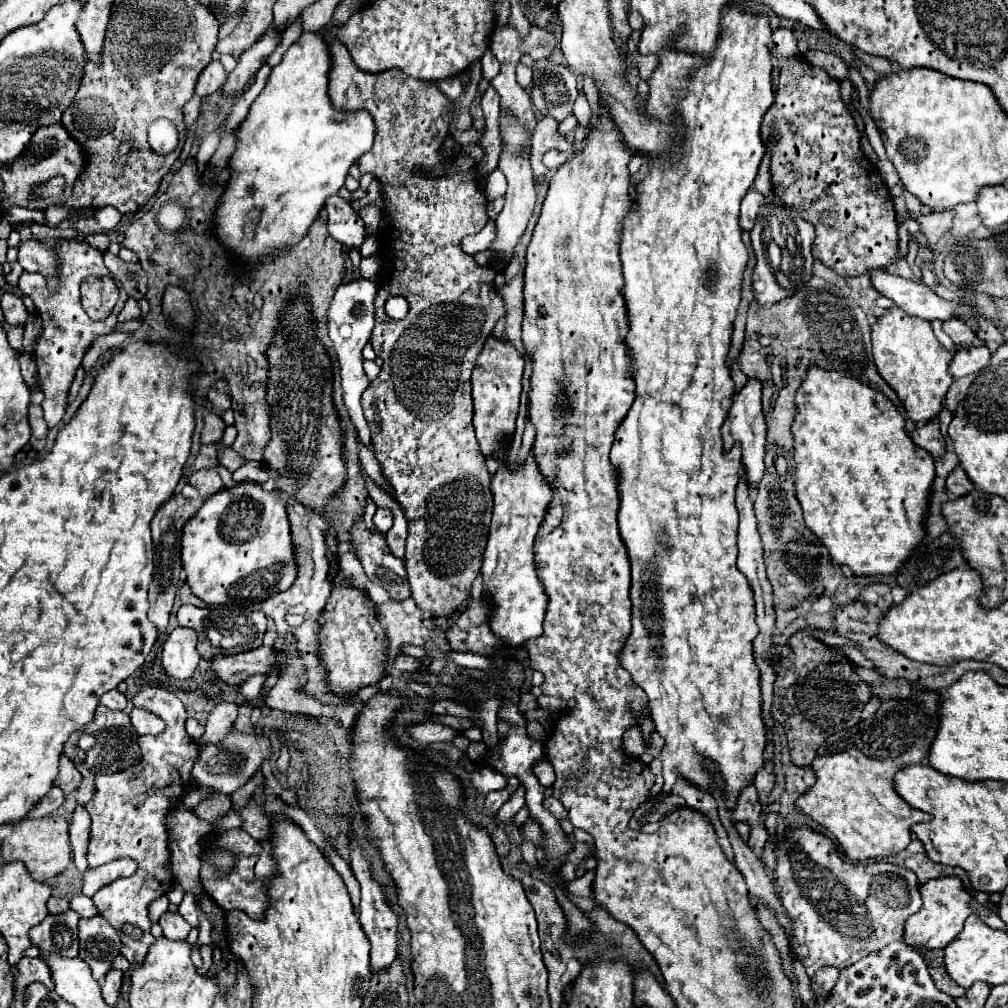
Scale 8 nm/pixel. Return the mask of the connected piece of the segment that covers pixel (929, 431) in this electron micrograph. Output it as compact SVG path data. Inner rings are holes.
M932 420L932 422L916 428L912 432L912 440L916 446L928 450L934 458L944 456L944 452L946 452L946 442L944 442L944 436L940 434L938 420Z

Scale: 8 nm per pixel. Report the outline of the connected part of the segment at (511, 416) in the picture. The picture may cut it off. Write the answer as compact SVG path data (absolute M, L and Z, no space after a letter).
M490 336L476 358L476 366L472 370L472 398L474 398L474 430L480 442L480 450L494 458L504 458L498 450L500 440L514 432L514 422L518 416L518 400L520 400L520 380L524 372L524 358L514 348L514 344L506 338Z

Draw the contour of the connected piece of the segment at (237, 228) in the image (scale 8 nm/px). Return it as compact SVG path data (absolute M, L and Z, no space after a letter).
M304 32L290 48L288 52L284 54L282 62L278 66L272 68L272 74L266 82L266 88L260 92L260 96L252 102L250 106L250 112L248 116L240 122L240 126L236 128L234 132L234 138L236 138L236 148L228 160L228 166L230 166L230 178L226 182L226 190L224 194L220 196L218 204L216 204L216 210L212 214L212 230L216 232L216 240L238 260L238 264L246 264L250 268L258 268L266 258L272 258L272 256L278 256L290 248L294 248L308 232L310 224L316 220L318 212L322 210L324 202L328 196L336 194L342 186L344 186L344 180L348 176L348 168L358 162L358 158L368 152L372 148L372 142L374 142L374 132L376 132L376 126L372 122L372 116L368 112L338 112L332 104L330 104L330 98L328 98L328 70L330 70L330 56L328 56L328 50L326 50L326 42L324 42L324 32Z

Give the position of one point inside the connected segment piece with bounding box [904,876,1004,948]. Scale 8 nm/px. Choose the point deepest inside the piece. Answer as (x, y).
(946, 905)

